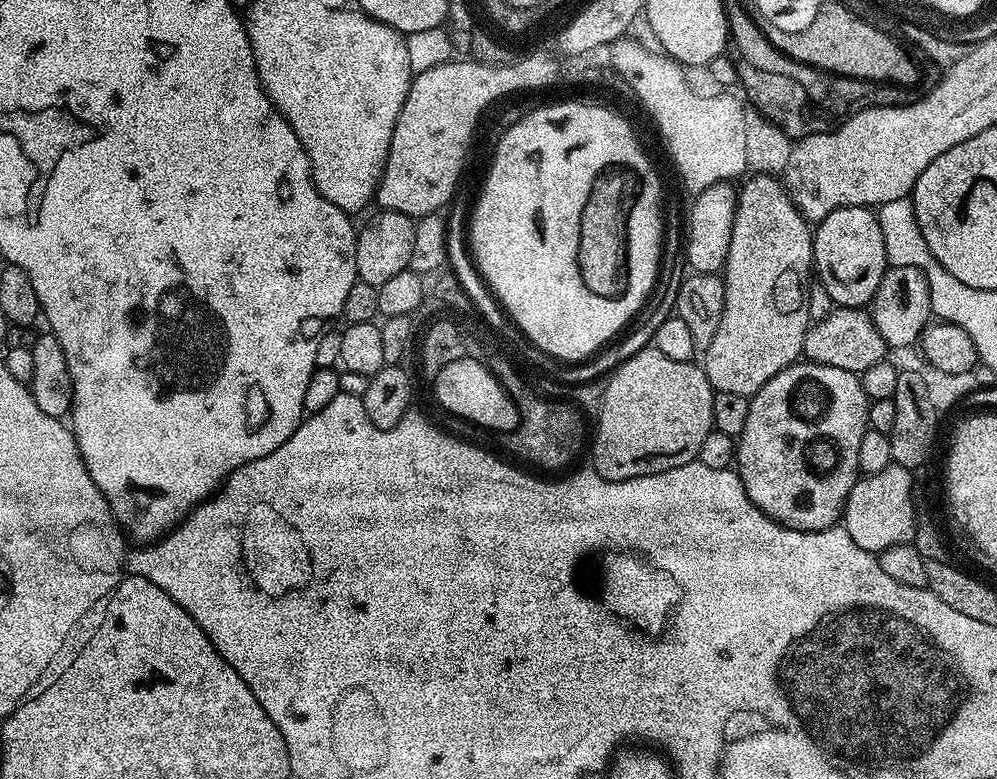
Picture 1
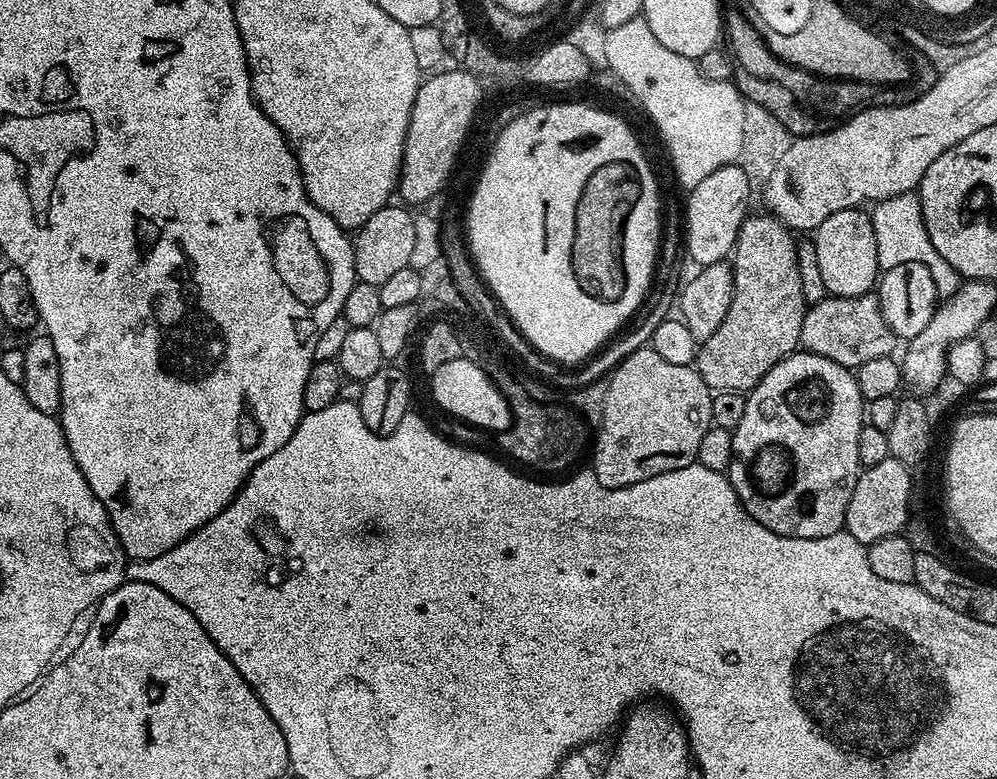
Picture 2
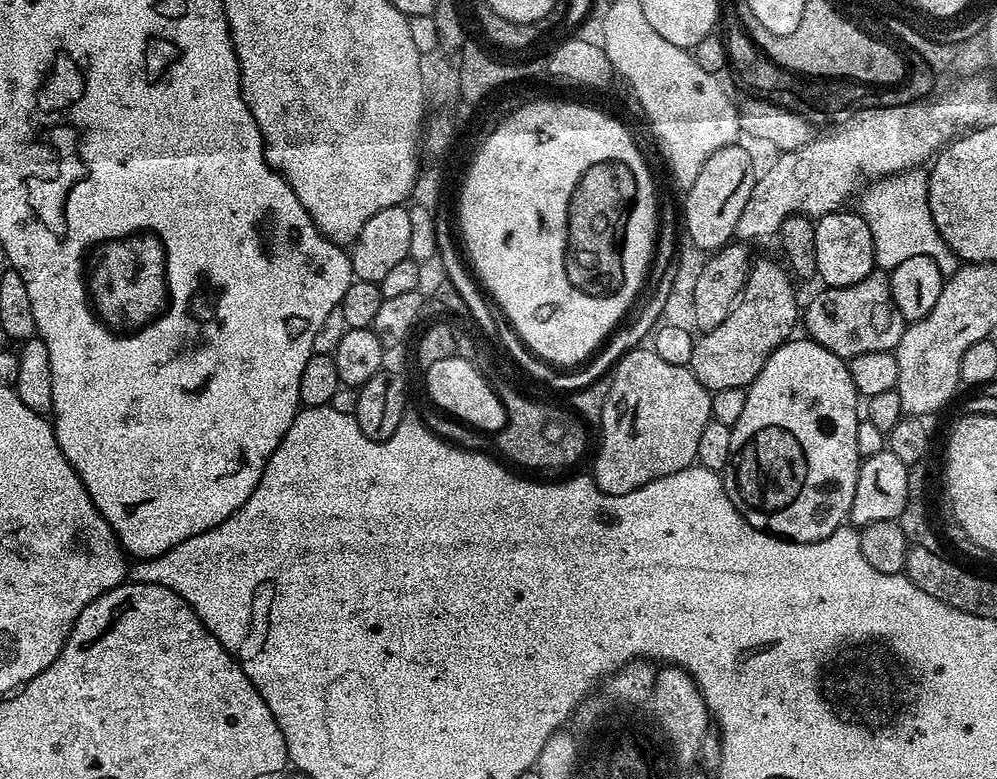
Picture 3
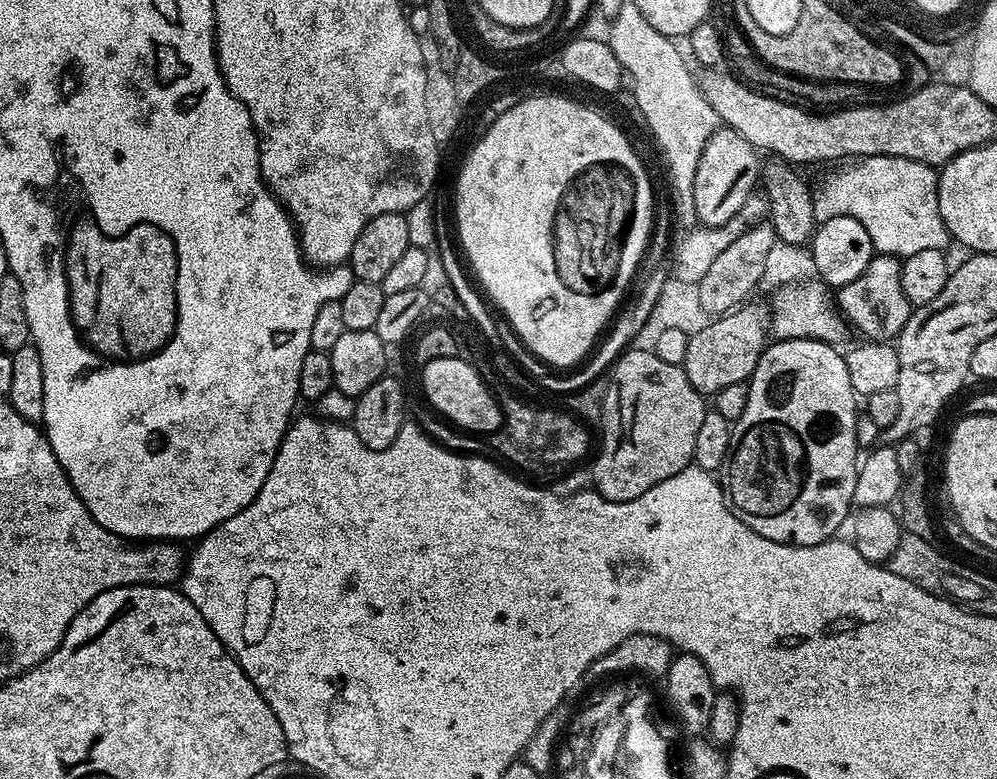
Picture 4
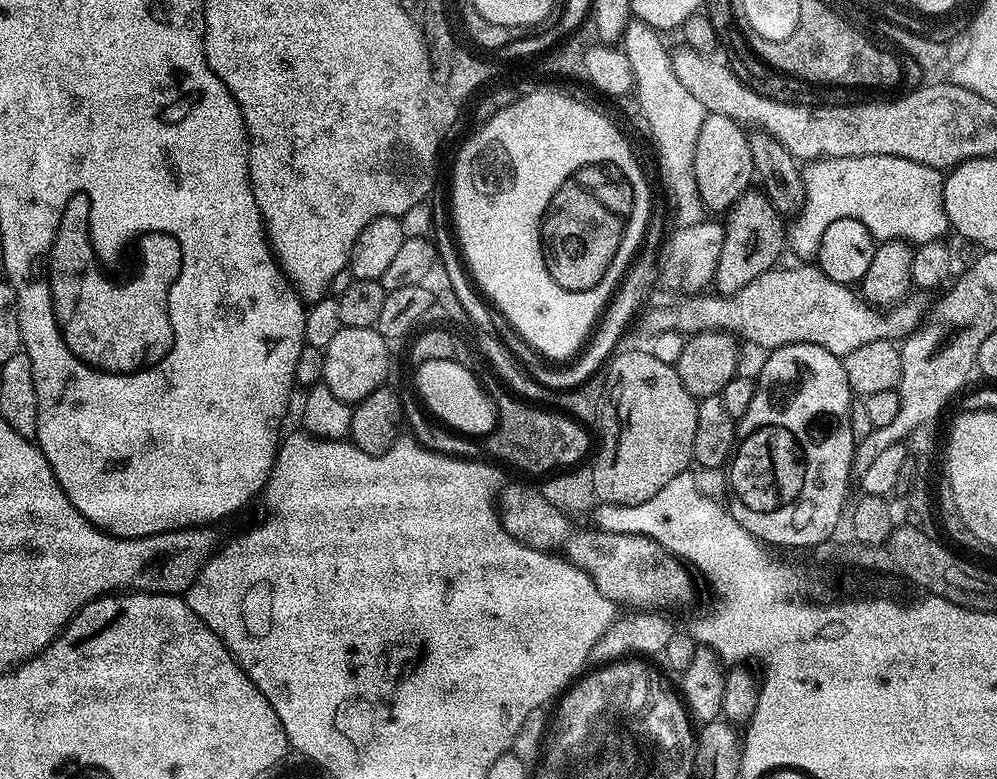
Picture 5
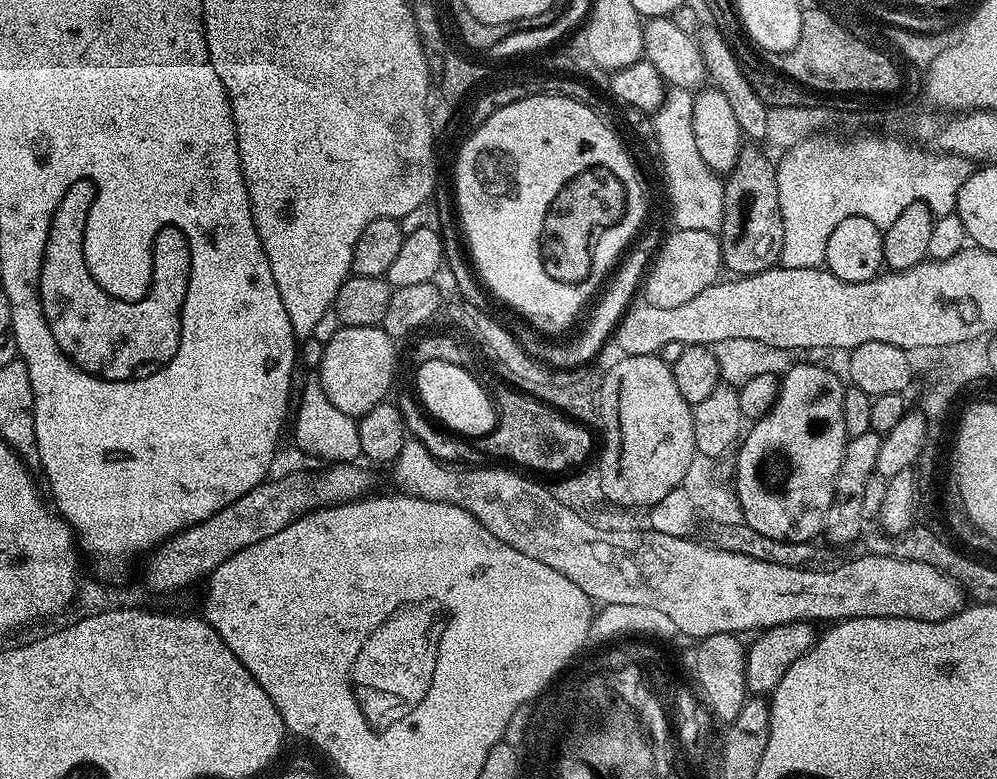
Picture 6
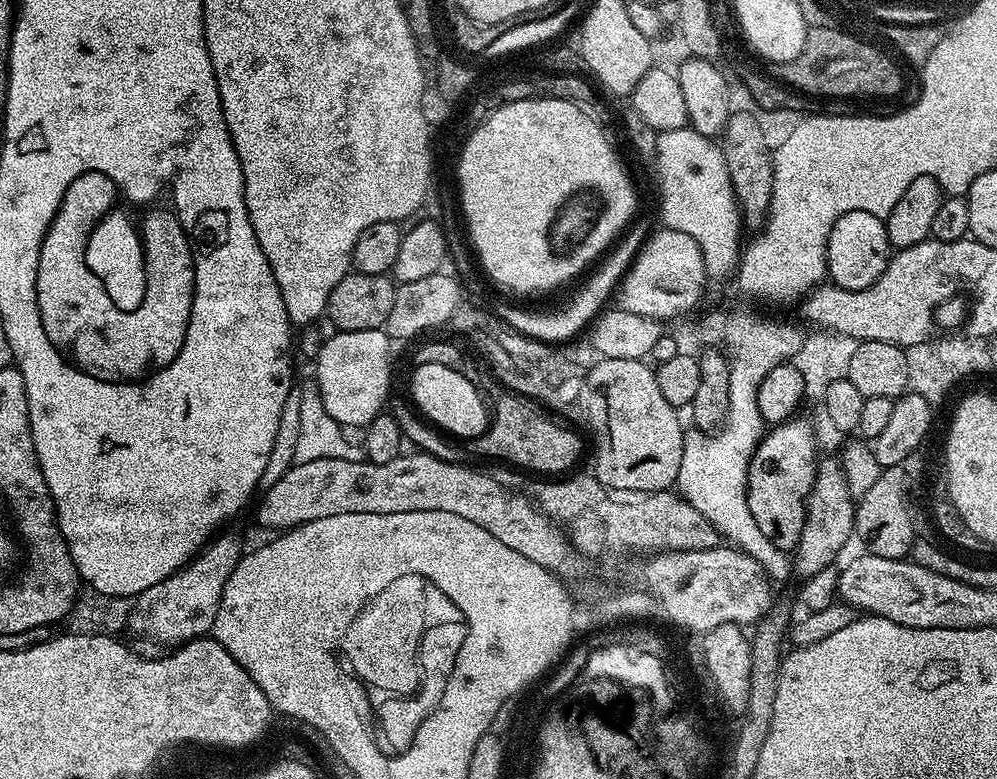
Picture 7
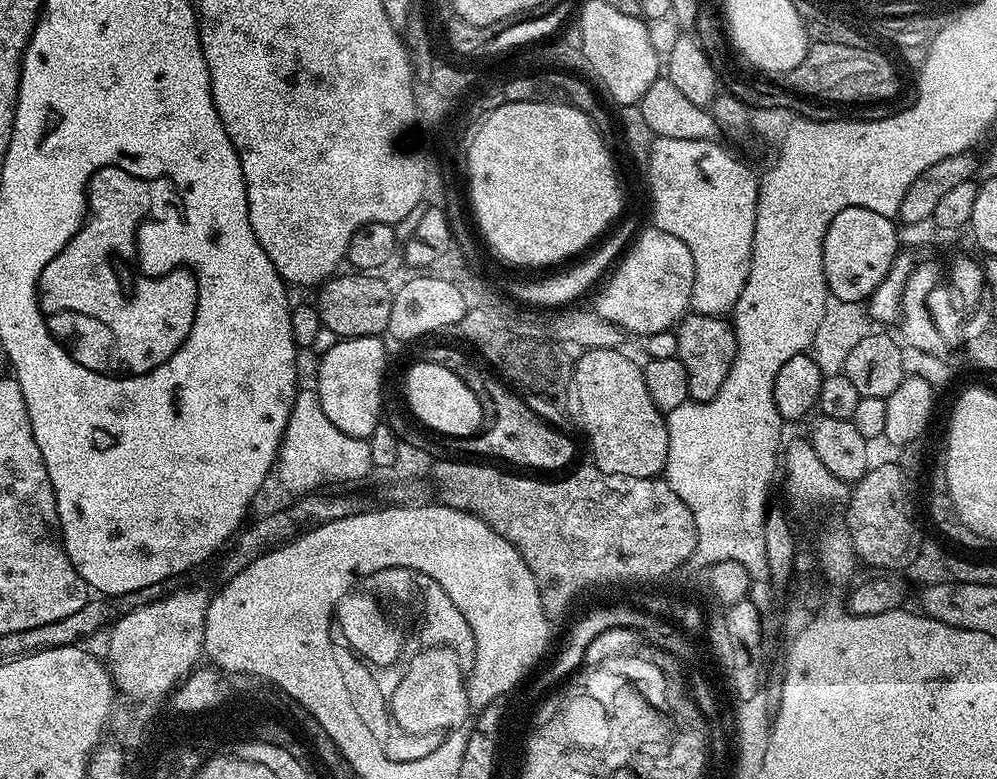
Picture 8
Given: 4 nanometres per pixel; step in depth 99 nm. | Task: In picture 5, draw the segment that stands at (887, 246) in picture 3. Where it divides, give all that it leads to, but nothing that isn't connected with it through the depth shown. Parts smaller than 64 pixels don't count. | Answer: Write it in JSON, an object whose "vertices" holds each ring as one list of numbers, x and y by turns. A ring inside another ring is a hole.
{"vertices":[[826,156,818,160,809,160,803,165,804,199,795,213,796,221,791,221,786,232,786,240,800,256,815,257,822,234,830,222,838,218,854,218,870,230,872,239,877,242,905,239,919,246,931,240,941,239,949,231,948,215,944,209,945,173,938,168,922,166,906,158,893,156,859,156,858,158,834,158]]}

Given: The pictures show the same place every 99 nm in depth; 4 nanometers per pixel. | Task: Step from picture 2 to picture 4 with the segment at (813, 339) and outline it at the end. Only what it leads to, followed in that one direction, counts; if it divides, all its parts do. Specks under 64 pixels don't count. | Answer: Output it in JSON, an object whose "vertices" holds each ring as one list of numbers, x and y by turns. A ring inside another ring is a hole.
{"vertices":[[873,255,872,261,846,286,835,293,834,299,840,313,848,321,853,333,861,332,865,341,883,340,892,342,899,337,901,330,914,311,914,306,906,298,906,290,902,290,901,261,895,256]]}

